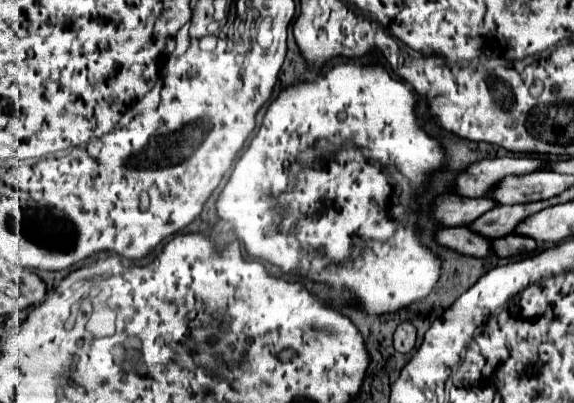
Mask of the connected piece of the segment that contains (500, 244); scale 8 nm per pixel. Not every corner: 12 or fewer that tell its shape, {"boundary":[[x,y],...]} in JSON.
{"boundary":[[508,235],[494,239],[498,257],[532,253],[538,243],[532,237]]}

